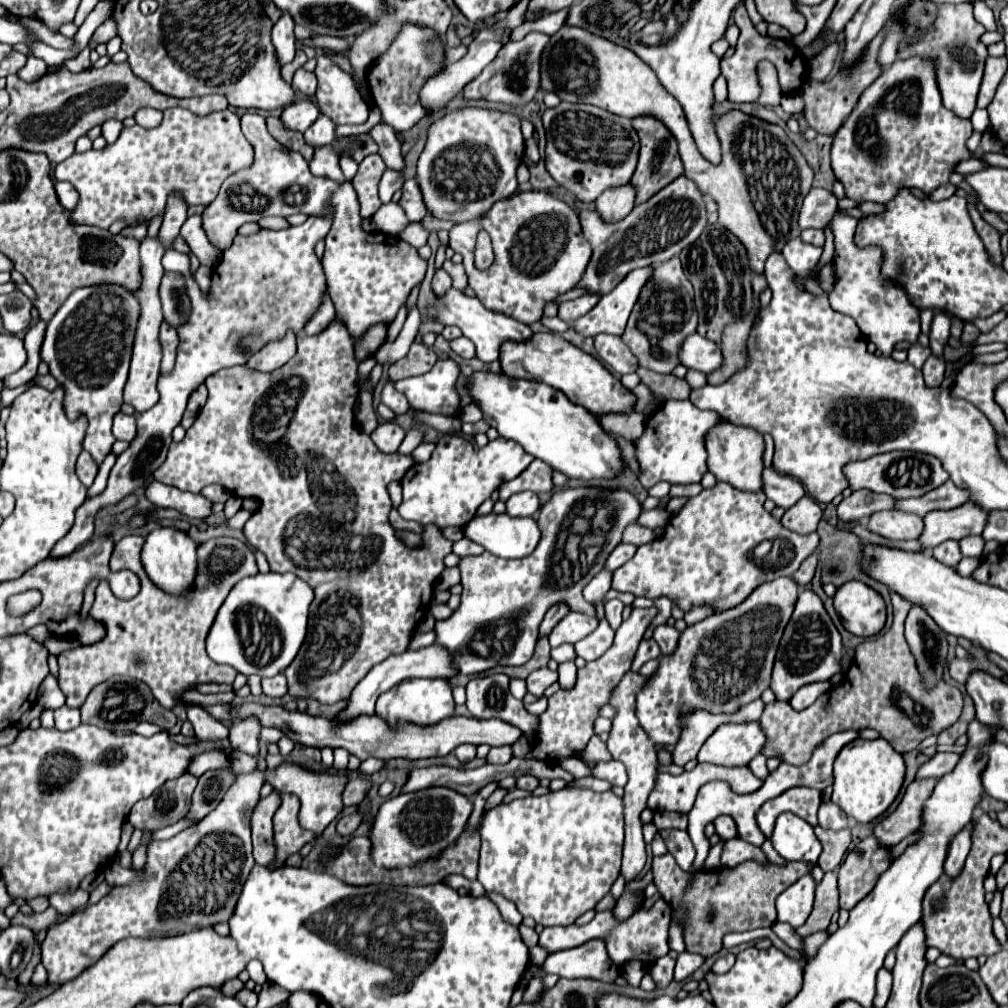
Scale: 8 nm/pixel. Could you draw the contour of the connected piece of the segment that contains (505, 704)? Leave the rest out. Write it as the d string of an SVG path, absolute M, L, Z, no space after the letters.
M506 674L472 678L466 684L466 706L474 718L502 718L518 726L526 736L534 736L540 720L524 708L522 700L510 694L508 680Z

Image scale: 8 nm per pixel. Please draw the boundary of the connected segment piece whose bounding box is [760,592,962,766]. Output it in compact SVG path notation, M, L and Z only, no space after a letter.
M890 592L890 596L894 606L894 624L884 636L866 640L856 648L852 666L846 672L850 688L832 688L804 710L794 710L788 702L766 704L764 714L760 716L760 724L768 736L764 748L766 758L784 756L784 762L798 766L810 760L820 740L826 740L840 730L860 728L874 728L894 746L894 750L904 754L918 748L926 736L938 734L958 720L962 712L960 690L946 682L940 682L932 692L924 690L914 656L904 638L904 618L912 604L908 604L908 600L900 600L896 592Z

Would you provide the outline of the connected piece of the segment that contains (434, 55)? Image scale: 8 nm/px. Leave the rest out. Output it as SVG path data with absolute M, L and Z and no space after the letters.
M404 24L400 36L388 48L388 52L370 64L368 86L376 106L382 110L384 124L390 124L394 130L402 132L412 128L420 118L426 116L418 92L430 76L444 70L446 64L442 62L442 46L444 46L442 38L436 36L432 30L420 28L416 24Z

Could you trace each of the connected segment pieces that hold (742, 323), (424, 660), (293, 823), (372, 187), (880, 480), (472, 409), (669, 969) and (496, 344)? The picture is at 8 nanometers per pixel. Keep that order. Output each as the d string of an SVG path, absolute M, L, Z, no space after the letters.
M752 316L732 322L726 326L722 336L722 352L724 352L724 366L708 376L708 384L721 384L735 372L744 368L748 362L748 332L752 328Z
M432 644L428 648L420 648L420 650L406 650L404 654L390 656L384 662L376 664L356 684L356 688L352 690L352 694L348 698L348 706L344 710L340 710L334 716L334 720L336 722L344 722L344 720L352 720L352 718L362 716L362 714L374 714L374 704L376 704L378 696L384 694L384 692L388 692L392 686L400 684L402 680L408 680L408 678L452 678L454 674L456 674L456 668L454 668L452 656L442 646L438 646L438 644Z
M282 792L282 804L274 814L274 842L276 842L276 860L284 862L290 854L298 852L306 842L314 842L316 834L300 826L300 800L296 794Z
M380 154L366 156L358 168L358 174L352 180L352 186L360 200L360 216L368 218L374 216L374 212L382 206L378 198L378 182L380 176L386 172L386 164Z
M886 452L880 456L870 456L868 460L848 462L844 466L844 474L848 478L850 490L866 488L872 492L888 494L892 498L916 498L948 480L948 472L944 472L940 460L936 460L936 456L920 452Z
M470 402L468 406L464 406L462 408L462 414L460 414L460 420L462 422L478 422L478 420L482 420L482 412L480 412L480 406L476 404L476 402Z
M662 956L660 960L656 960L656 964L650 966L648 972L658 988L666 988L674 976L674 960L670 956Z
M450 288L444 298L436 300L436 308L432 310L432 314L438 322L444 322L446 326L458 326L462 330L462 334L468 340L472 340L472 344L476 346L476 356L482 362L498 360L500 346L504 342L528 342L528 338L532 338L532 334L534 334L528 324L520 324L518 320L512 320L512 316L496 314L496 312L484 308L478 298L470 298L464 292L454 290L454 288Z

